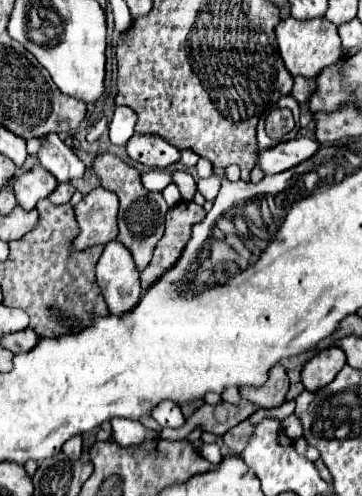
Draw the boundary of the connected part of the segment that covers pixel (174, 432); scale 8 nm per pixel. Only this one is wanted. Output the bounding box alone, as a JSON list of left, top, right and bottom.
[160,401,254,441]

